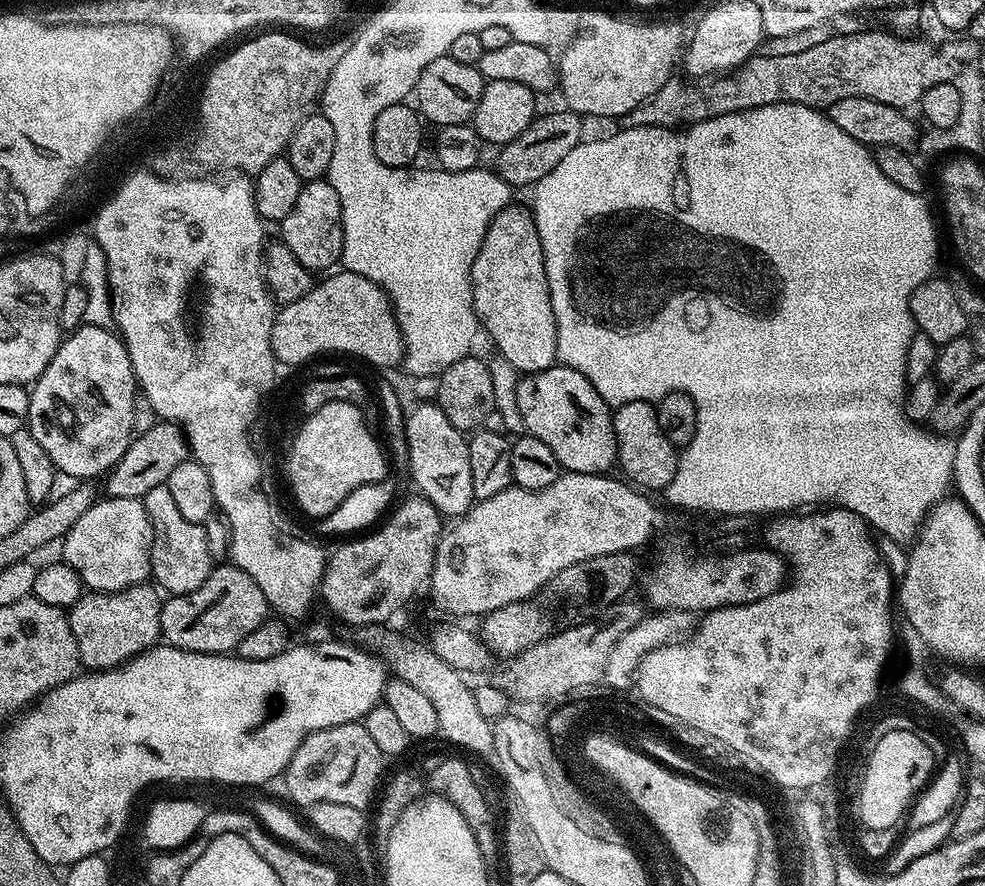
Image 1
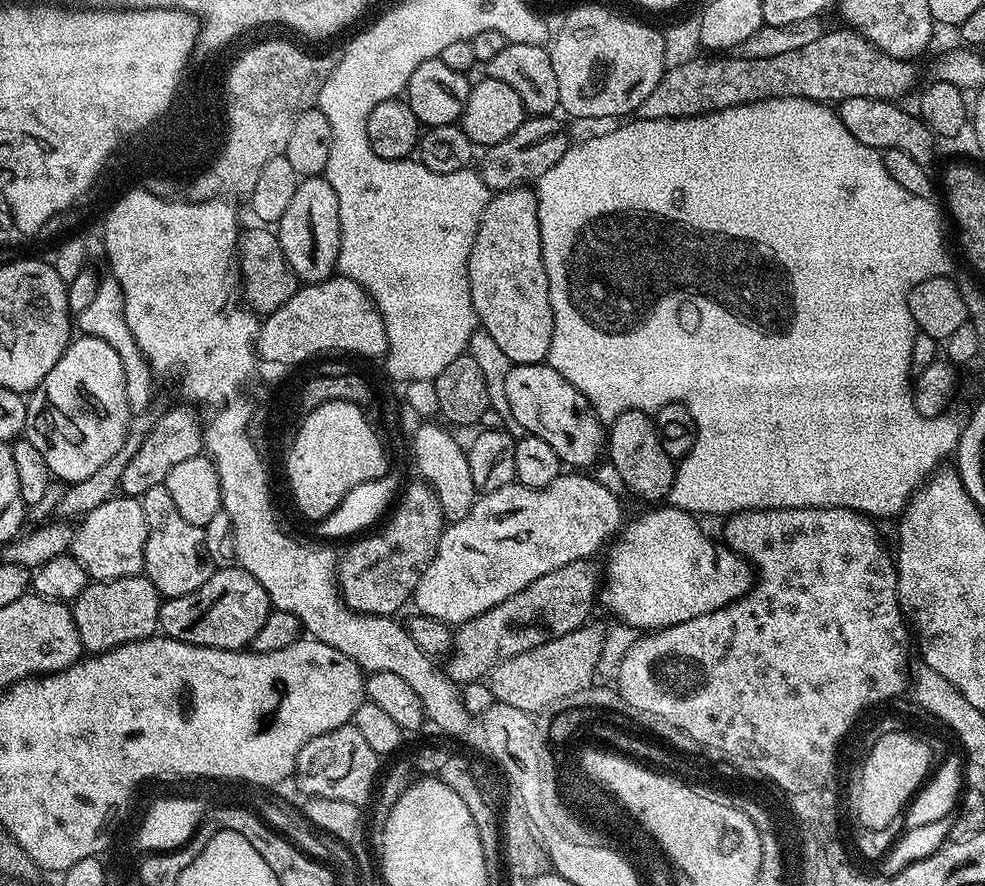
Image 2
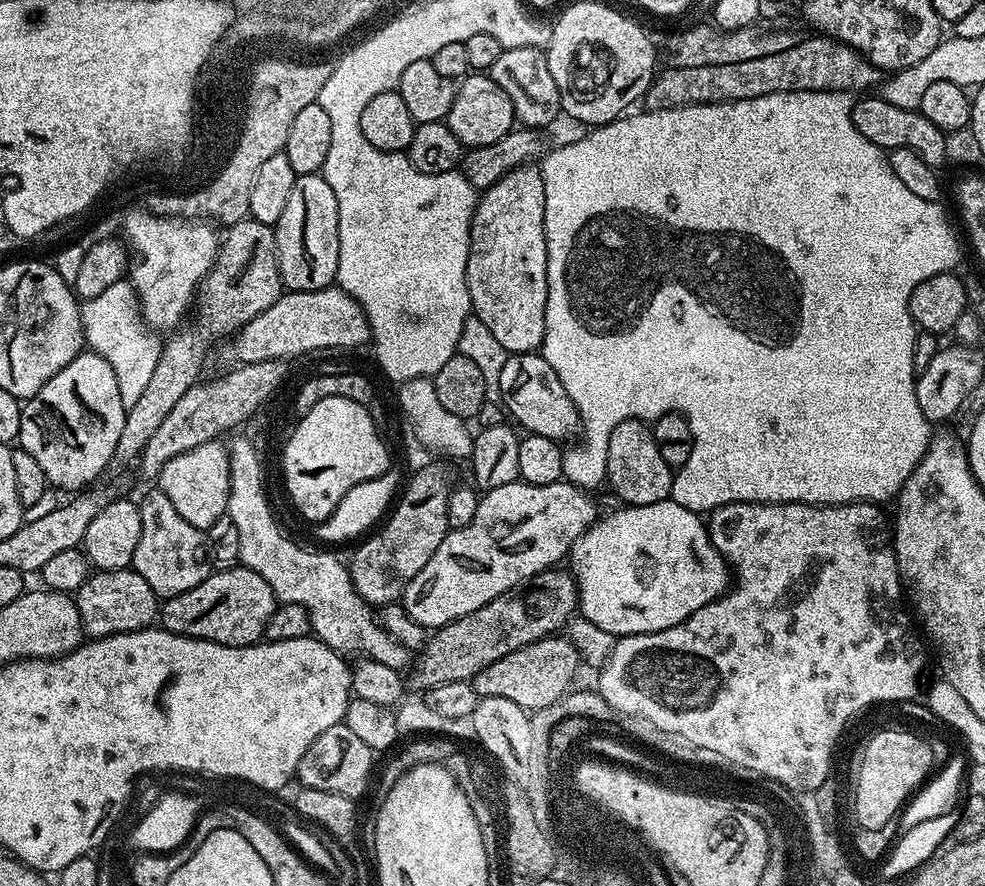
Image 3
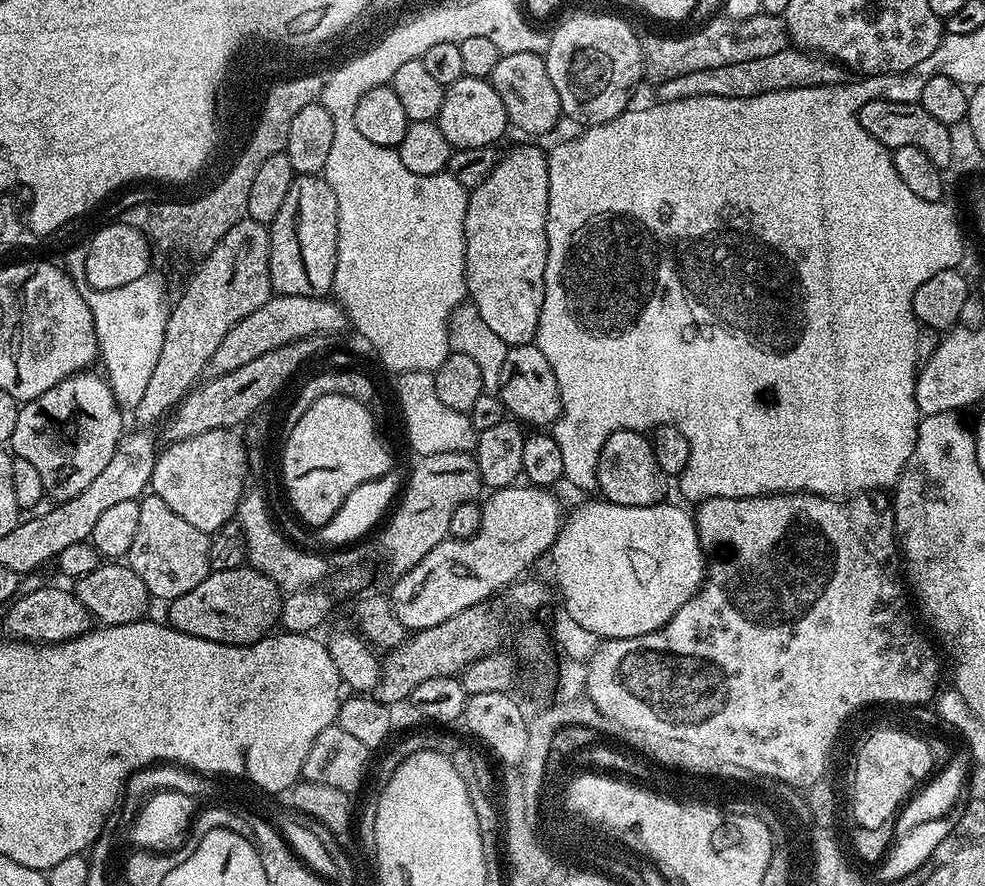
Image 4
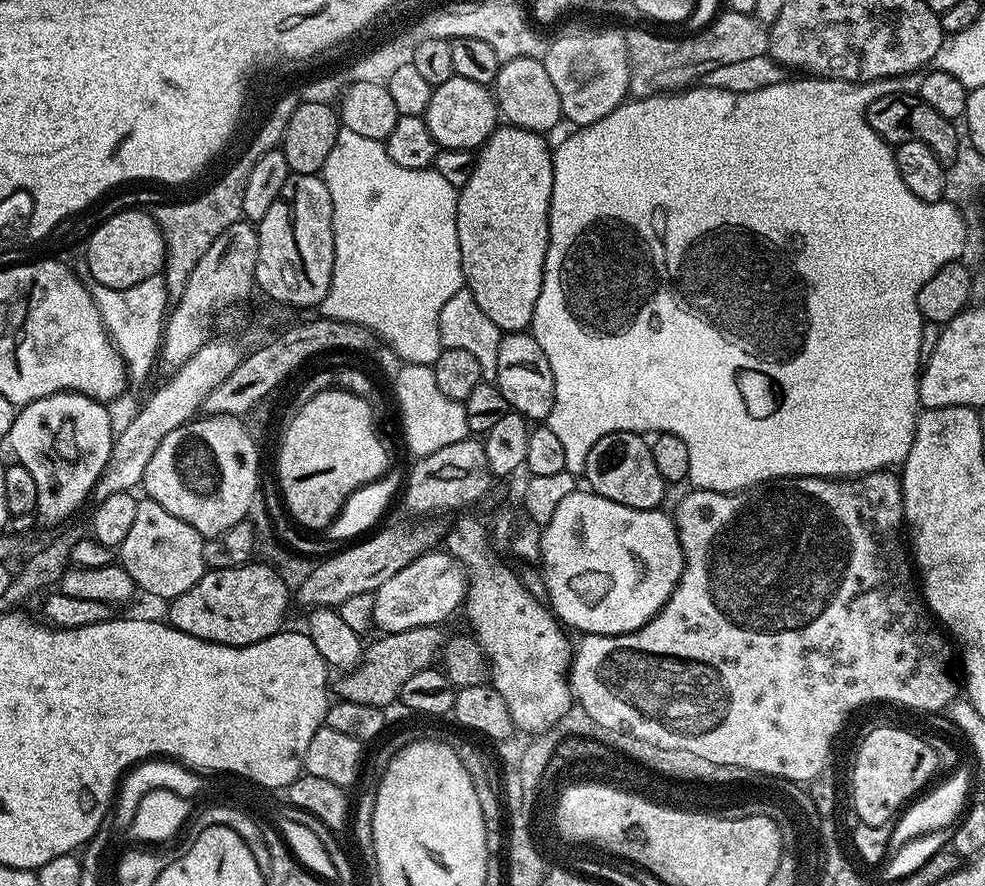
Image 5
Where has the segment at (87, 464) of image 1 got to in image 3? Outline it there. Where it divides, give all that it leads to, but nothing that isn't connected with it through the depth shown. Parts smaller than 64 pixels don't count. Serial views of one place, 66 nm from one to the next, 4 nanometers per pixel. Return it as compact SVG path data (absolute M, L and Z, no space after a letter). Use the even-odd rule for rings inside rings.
M84 350L65 368L58 370L58 374L54 374L54 378L50 378L50 382L38 390L38 394L23 401L18 444L26 450L26 454L33 455L38 466L42 466L42 474L46 474L53 489L65 488L68 494L76 494L95 485L92 483L100 475L105 475L110 458L118 446L118 438L122 438L125 411L114 370L106 358L91 350Z

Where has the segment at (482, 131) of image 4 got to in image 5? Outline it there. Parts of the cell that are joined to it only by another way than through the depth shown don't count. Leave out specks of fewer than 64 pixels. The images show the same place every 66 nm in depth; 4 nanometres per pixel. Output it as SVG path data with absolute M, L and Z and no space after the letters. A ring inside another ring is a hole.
M455 75L433 87L423 118L440 148L478 150L498 126L496 98L489 85L470 82L470 78Z

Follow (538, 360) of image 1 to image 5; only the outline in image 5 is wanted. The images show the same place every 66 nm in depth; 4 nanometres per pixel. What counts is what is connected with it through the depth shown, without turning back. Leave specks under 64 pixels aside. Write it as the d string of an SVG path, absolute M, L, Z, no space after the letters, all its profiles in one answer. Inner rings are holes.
M505 123L497 126L490 134L490 138L478 149L472 165L472 173L466 182L458 190L458 246L462 254L462 270L464 271L464 283L472 292L475 302L483 314L498 326L502 333L523 332L531 325L534 306L538 302L538 294L542 290L542 278L544 277L544 263L546 262L546 250L548 249L548 211L552 201L552 187L554 186L554 170L552 169L553 149L543 135L530 130L515 128L513 124Z

